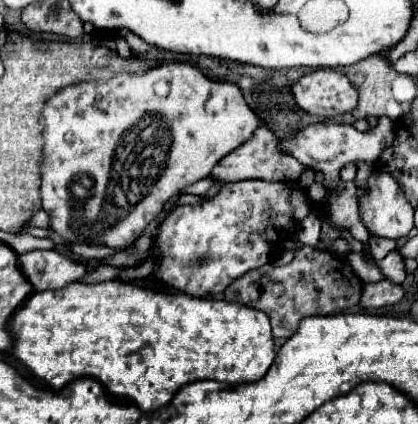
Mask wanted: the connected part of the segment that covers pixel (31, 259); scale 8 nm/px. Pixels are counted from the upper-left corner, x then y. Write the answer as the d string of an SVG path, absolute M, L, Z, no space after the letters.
M28 251L18 257L20 267L34 291L62 289L86 275L86 265L68 259L58 251Z

